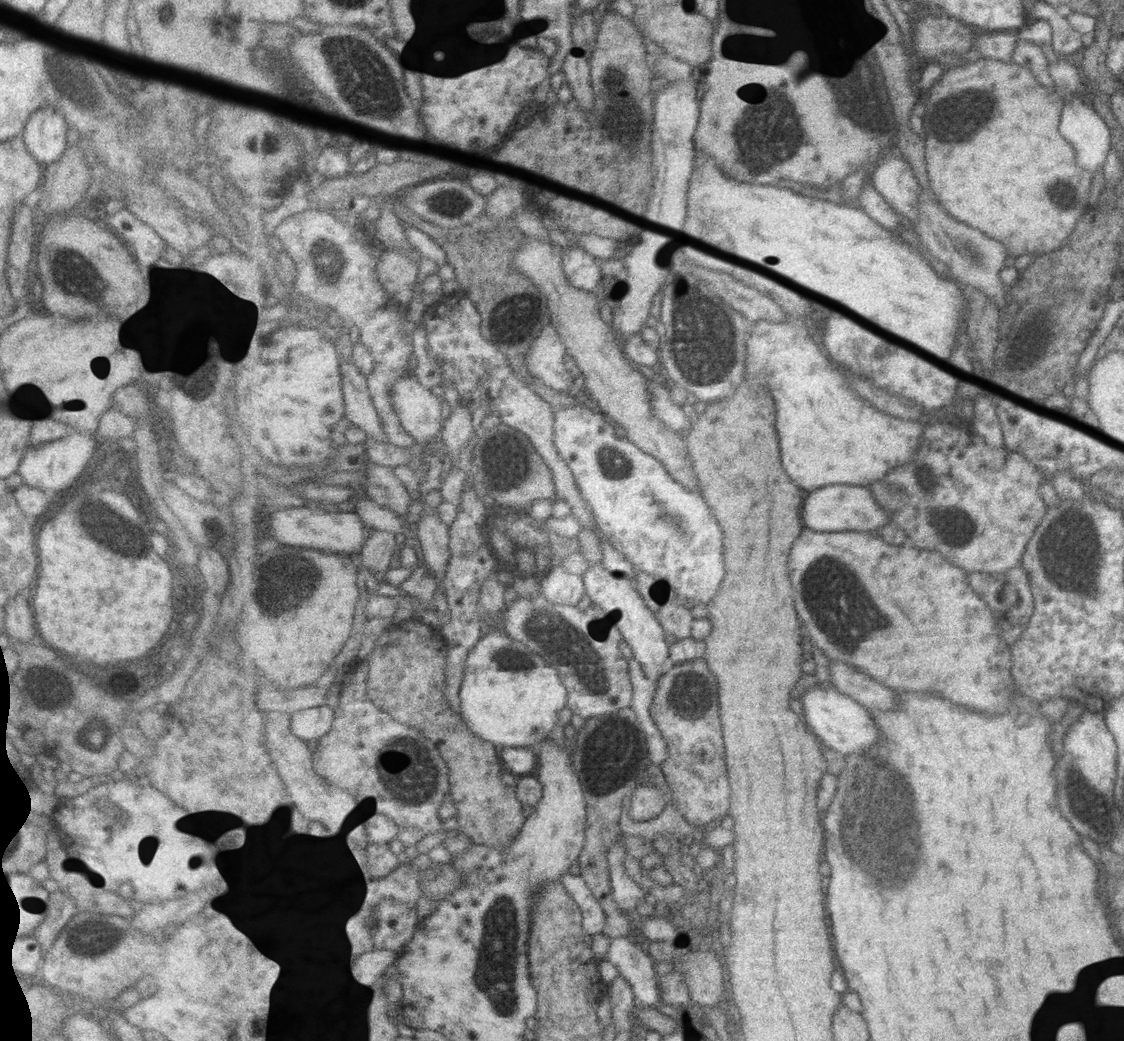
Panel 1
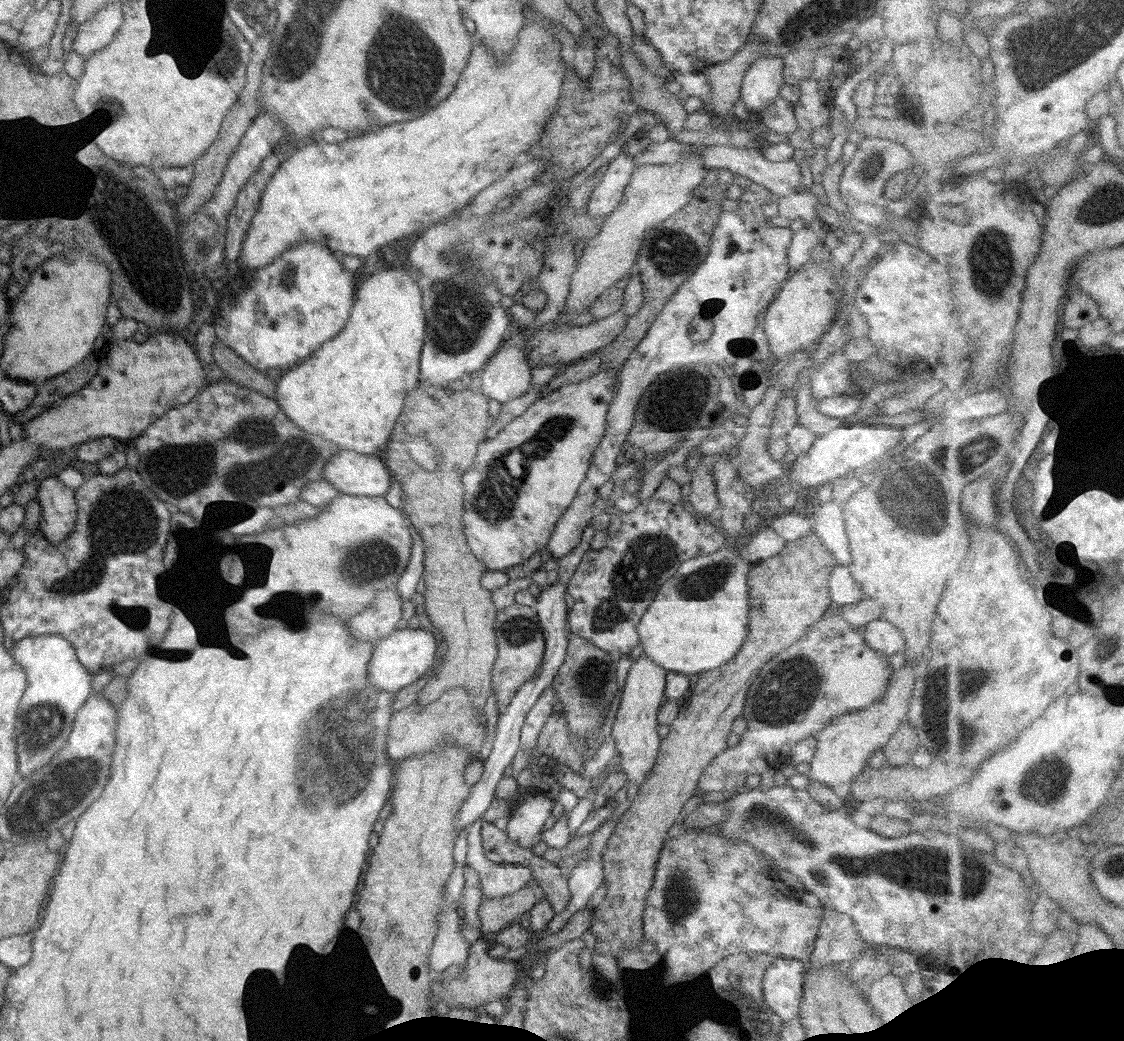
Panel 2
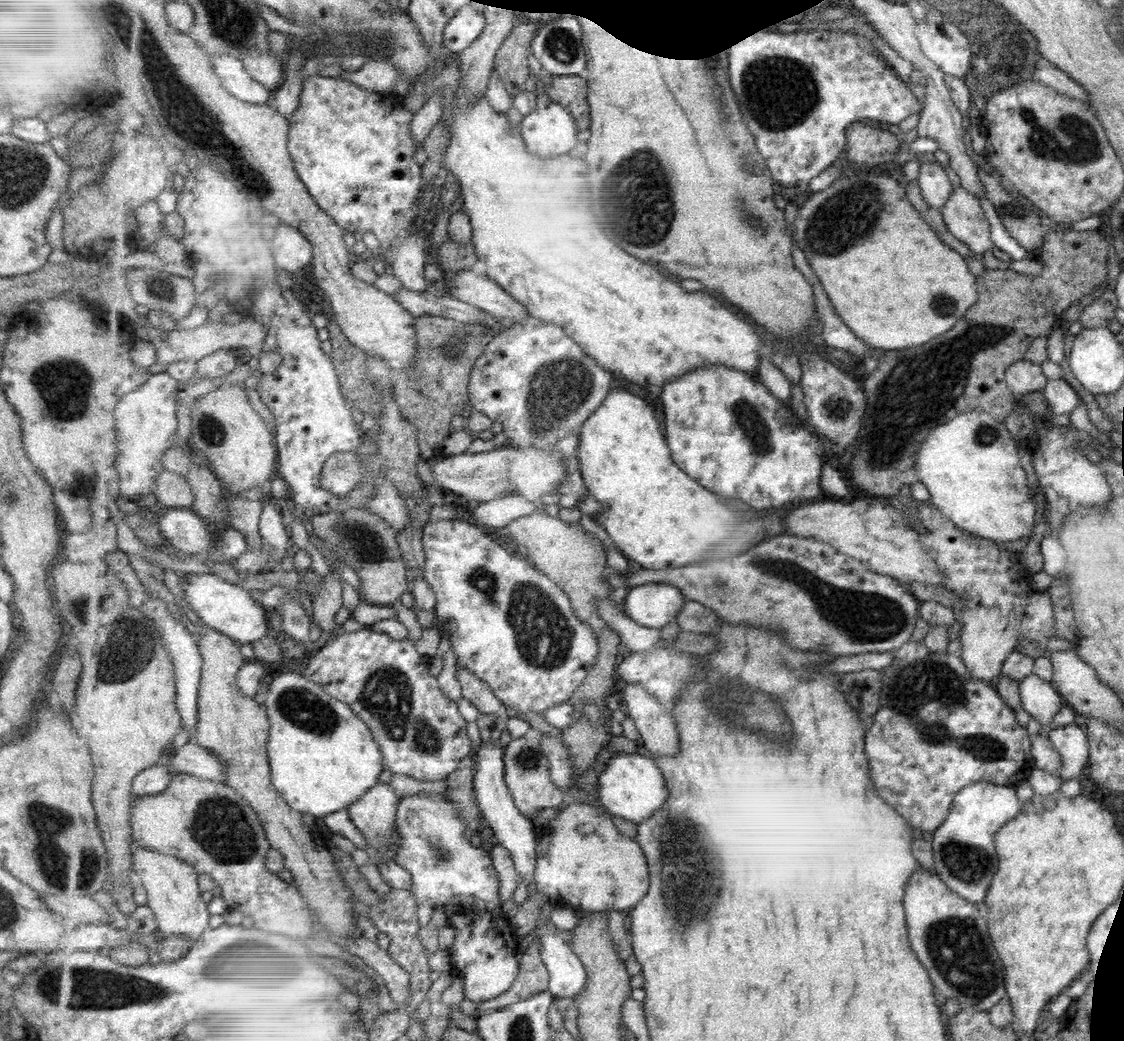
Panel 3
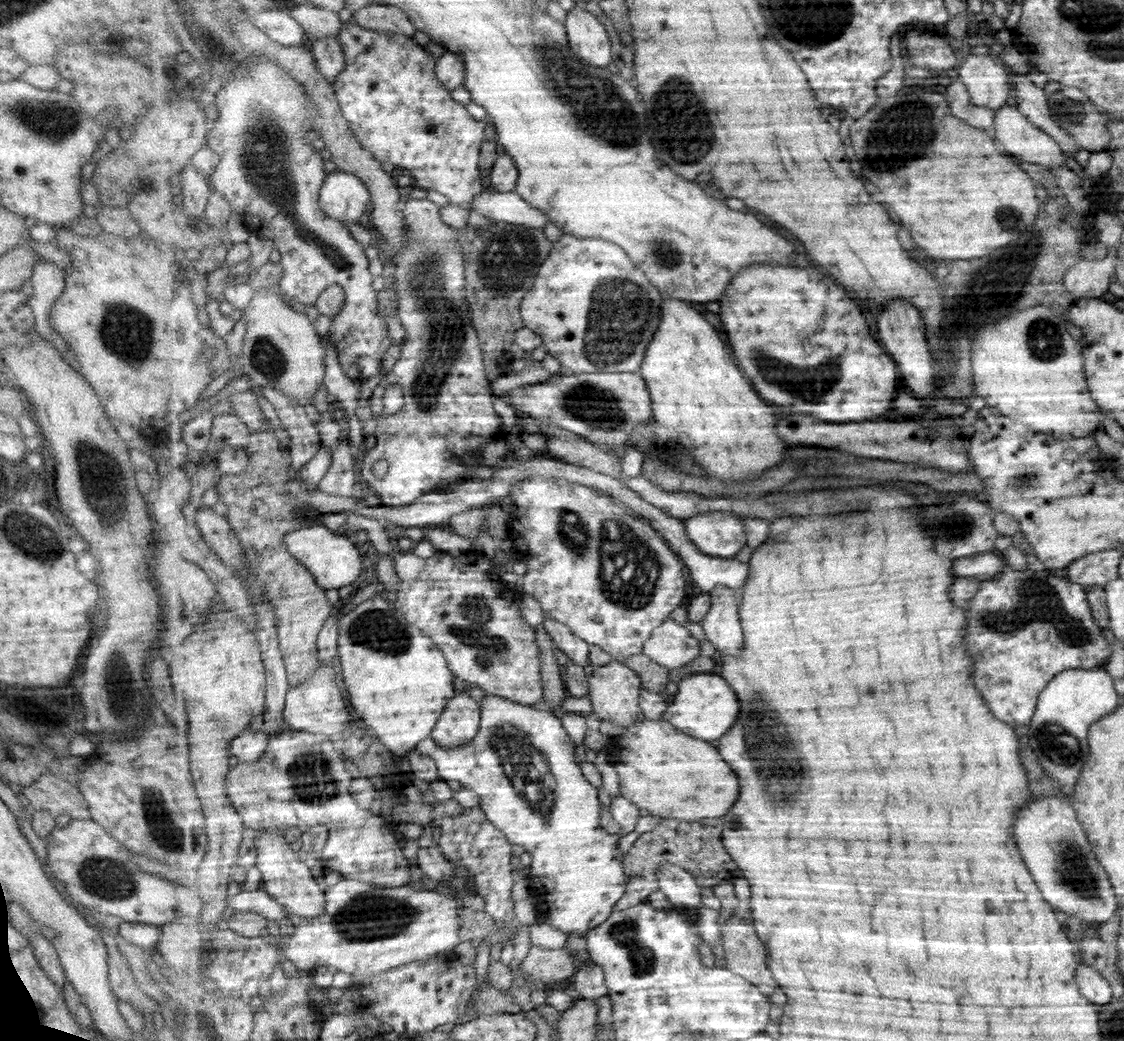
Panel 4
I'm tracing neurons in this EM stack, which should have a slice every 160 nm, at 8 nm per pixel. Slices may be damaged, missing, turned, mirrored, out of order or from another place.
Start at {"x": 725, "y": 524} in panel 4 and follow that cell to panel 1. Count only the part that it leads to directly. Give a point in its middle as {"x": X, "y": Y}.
{"x": 835, "y": 508}

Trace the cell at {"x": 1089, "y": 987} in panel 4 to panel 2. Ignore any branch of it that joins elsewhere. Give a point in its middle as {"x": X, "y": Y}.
{"x": 15, "y": 952}

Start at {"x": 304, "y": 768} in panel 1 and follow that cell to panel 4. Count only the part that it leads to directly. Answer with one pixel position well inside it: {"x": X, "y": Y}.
{"x": 285, "y": 876}

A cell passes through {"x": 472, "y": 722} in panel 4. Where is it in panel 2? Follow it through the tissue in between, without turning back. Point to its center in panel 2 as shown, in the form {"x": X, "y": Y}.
{"x": 634, "y": 727}

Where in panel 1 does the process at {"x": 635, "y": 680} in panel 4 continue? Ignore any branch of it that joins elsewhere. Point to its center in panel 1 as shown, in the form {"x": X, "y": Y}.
{"x": 687, "y": 709}

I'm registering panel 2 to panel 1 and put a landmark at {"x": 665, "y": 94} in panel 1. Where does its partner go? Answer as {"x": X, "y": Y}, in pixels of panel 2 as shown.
{"x": 504, "y": 29}

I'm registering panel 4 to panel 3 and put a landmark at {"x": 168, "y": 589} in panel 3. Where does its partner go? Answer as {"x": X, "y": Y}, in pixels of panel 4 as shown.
{"x": 244, "y": 542}

